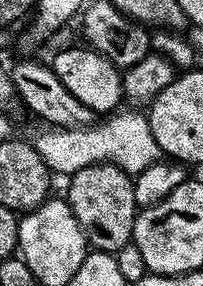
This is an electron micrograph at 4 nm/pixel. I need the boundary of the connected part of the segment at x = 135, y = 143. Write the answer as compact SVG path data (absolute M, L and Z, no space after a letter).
M128 112L124 122L108 121L112 120L100 120L87 128L44 128L44 131L34 138L36 151L53 175L65 176L74 175L82 168L90 168L90 164L103 162L113 162L127 174L135 176L150 168L155 162L161 161L158 140L154 140L154 132L150 132L150 124L143 113Z

